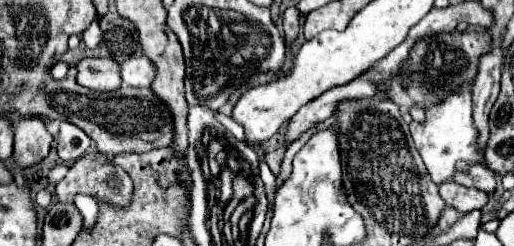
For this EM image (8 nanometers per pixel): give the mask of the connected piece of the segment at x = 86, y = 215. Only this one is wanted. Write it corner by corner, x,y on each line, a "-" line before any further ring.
80,195
74,205
78,207
78,211
82,213
82,219
84,219
84,225
82,229
92,229
92,225
96,223
96,215
98,215
98,201
94,197
86,197
86,195

